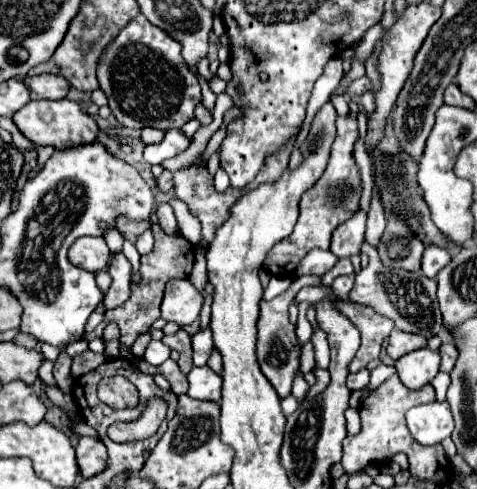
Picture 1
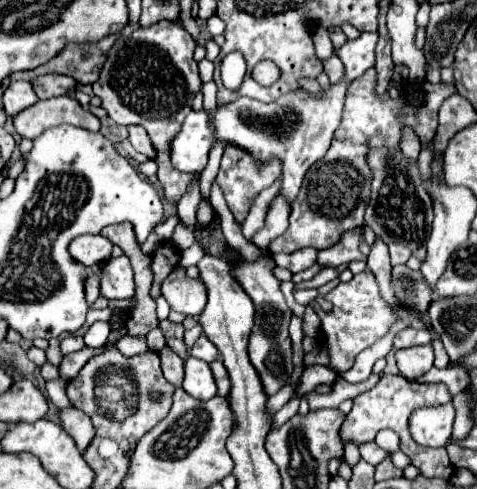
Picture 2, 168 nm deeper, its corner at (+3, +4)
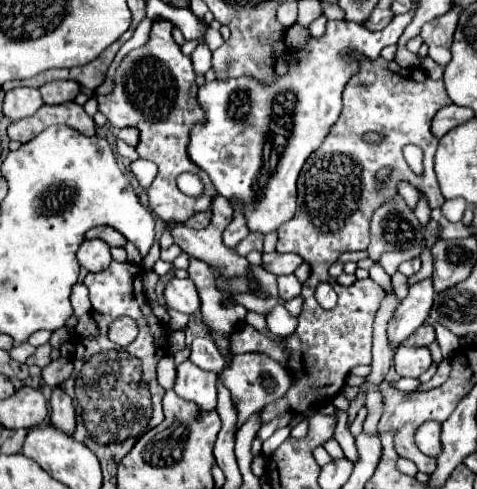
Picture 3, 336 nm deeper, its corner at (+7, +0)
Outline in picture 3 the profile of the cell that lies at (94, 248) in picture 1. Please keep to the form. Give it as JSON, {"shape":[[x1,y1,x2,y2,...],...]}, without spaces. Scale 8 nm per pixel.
{"shape":[[85,240,77,250,77,260,89,272,101,272,105,266,111,264,109,244,105,240]]}

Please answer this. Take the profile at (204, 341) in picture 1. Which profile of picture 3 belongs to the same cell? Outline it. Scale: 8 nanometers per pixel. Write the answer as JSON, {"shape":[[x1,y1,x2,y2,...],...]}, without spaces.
{"shape":[[211,336,193,340,193,344,191,344,191,362,197,364,203,370,211,370,211,372,217,372,217,374,225,368,225,360,219,354]]}

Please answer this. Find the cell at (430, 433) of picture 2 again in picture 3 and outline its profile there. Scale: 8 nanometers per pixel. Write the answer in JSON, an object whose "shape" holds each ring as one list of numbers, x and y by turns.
{"shape":[[429,420,423,422,417,430,415,430,415,442,417,448,427,454,427,456,437,456,441,452,441,442,439,442,439,434,441,434,441,424]]}

